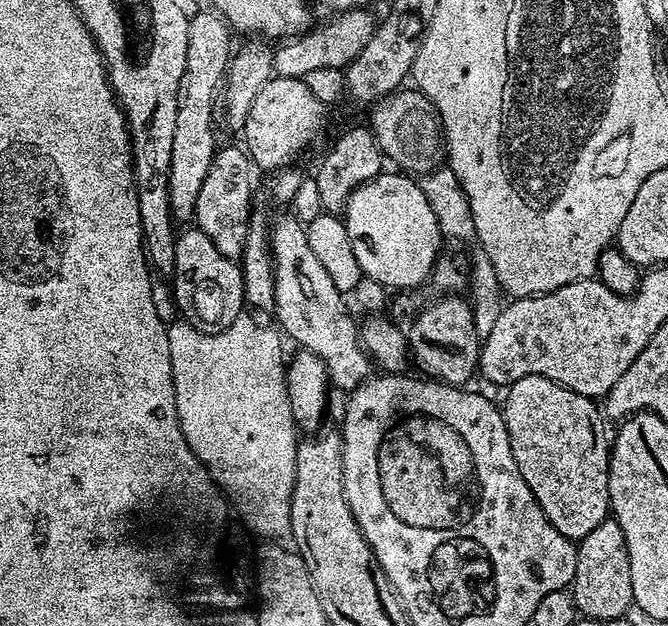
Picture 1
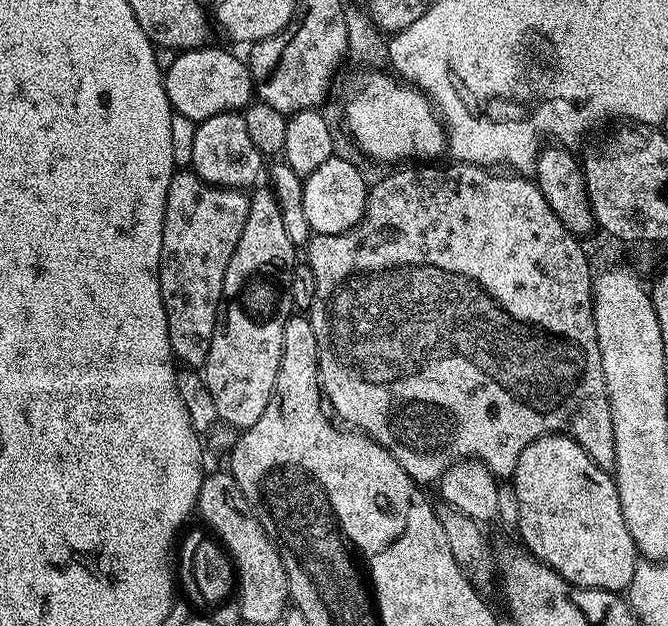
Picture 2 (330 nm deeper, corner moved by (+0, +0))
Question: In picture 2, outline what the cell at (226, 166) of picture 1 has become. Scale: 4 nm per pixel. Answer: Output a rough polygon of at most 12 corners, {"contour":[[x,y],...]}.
{"contour":[[239,111],[196,124],[190,168],[248,190],[266,160]]}

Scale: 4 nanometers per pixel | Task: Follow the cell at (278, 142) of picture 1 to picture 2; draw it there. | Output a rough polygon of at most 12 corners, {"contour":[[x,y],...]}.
{"contour":[[224,48],[173,55],[164,89],[199,122],[253,103],[247,63]]}

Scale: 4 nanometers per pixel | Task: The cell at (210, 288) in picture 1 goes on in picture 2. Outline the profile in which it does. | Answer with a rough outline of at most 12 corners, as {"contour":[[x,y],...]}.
{"contour":[[173,171],[160,293],[172,355],[203,369],[247,191]]}

